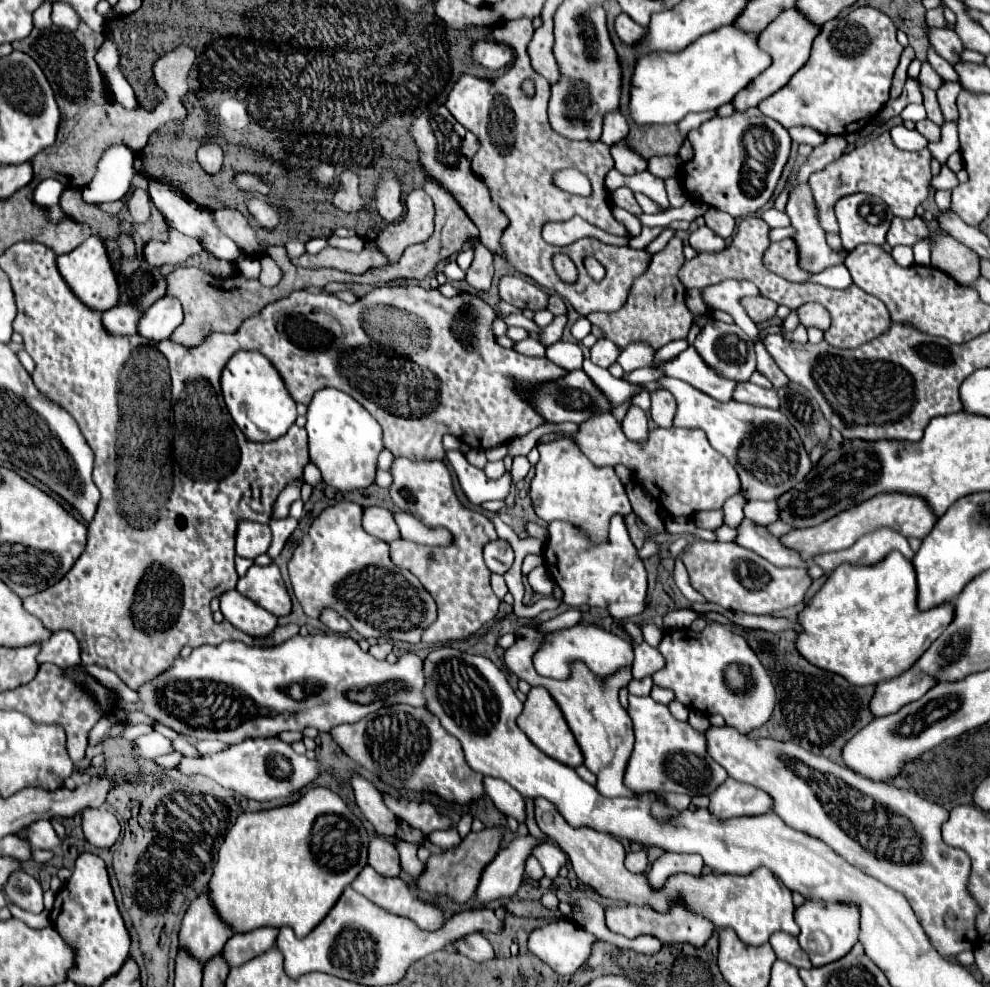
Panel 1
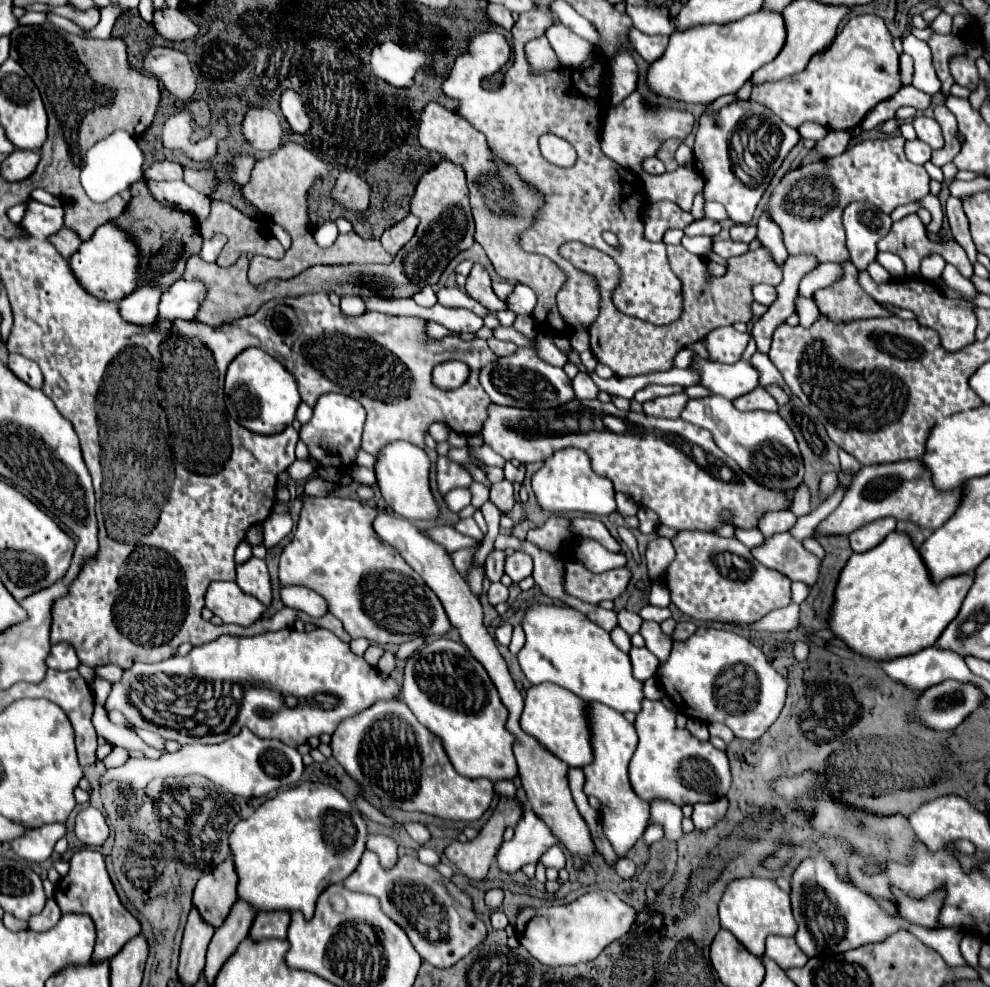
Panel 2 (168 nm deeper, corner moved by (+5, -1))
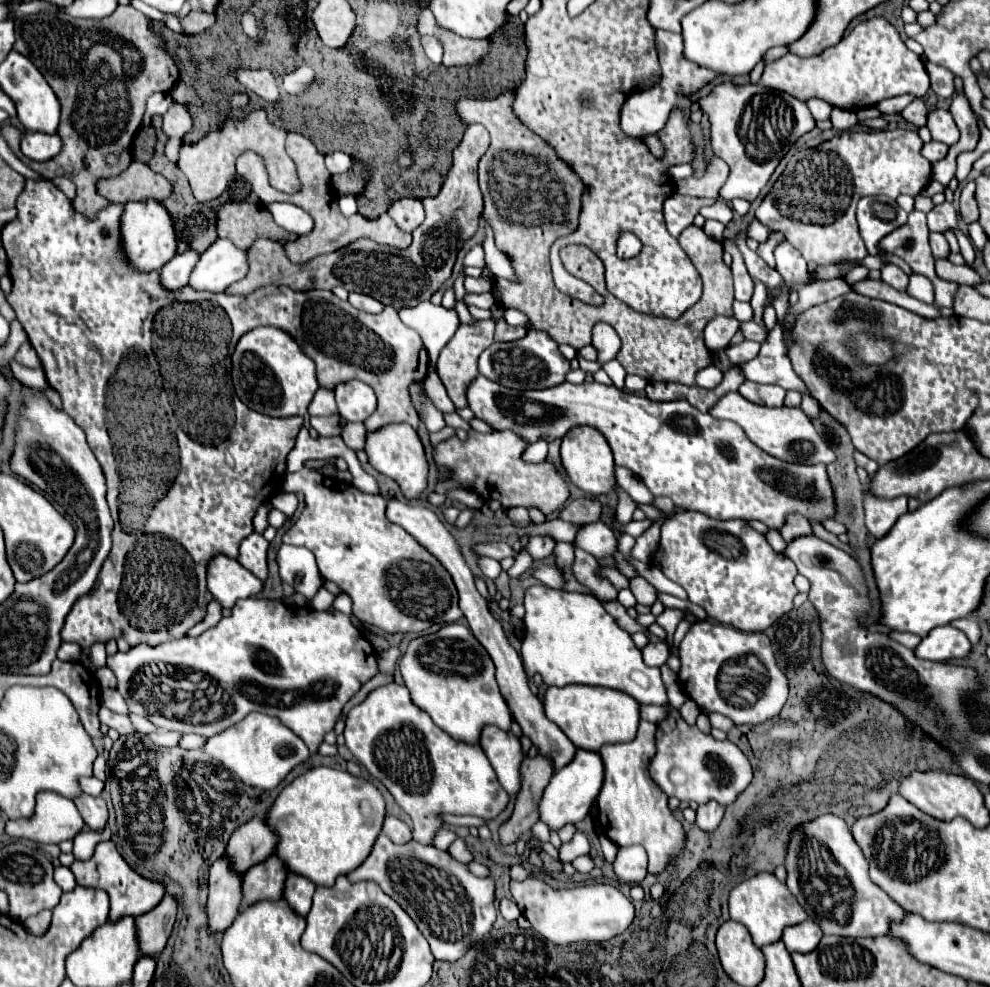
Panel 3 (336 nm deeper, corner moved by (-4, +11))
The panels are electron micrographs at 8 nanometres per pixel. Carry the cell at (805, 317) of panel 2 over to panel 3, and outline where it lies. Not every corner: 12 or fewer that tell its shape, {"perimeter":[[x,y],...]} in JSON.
{"perimeter":[[787,240],[777,246],[777,272],[797,288],[809,284],[807,262]]}

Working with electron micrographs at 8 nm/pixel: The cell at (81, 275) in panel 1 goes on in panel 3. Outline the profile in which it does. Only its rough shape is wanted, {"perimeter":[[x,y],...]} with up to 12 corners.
{"perimeter":[[157,200],[127,202],[119,230],[129,266],[161,270],[177,250]]}

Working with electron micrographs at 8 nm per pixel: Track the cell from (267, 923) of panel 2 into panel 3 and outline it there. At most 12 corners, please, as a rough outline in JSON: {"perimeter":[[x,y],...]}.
{"perimeter":[[289,874],[283,898],[291,910],[305,916],[315,884]]}

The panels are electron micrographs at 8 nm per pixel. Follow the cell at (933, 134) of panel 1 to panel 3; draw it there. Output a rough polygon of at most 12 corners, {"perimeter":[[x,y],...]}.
{"perimeter":[[949,110],[927,114],[933,140],[953,146],[959,128]]}

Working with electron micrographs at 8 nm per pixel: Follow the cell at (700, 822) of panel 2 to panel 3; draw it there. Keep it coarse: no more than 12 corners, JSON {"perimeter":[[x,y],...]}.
{"perimeter":[[701,804],[697,808],[697,826],[713,832],[723,818],[721,804]]}

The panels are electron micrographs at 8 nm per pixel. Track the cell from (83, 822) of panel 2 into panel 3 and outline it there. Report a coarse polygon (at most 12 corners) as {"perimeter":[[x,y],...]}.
{"perimeter":[[101,796],[75,800],[85,824],[103,830],[107,804]]}

